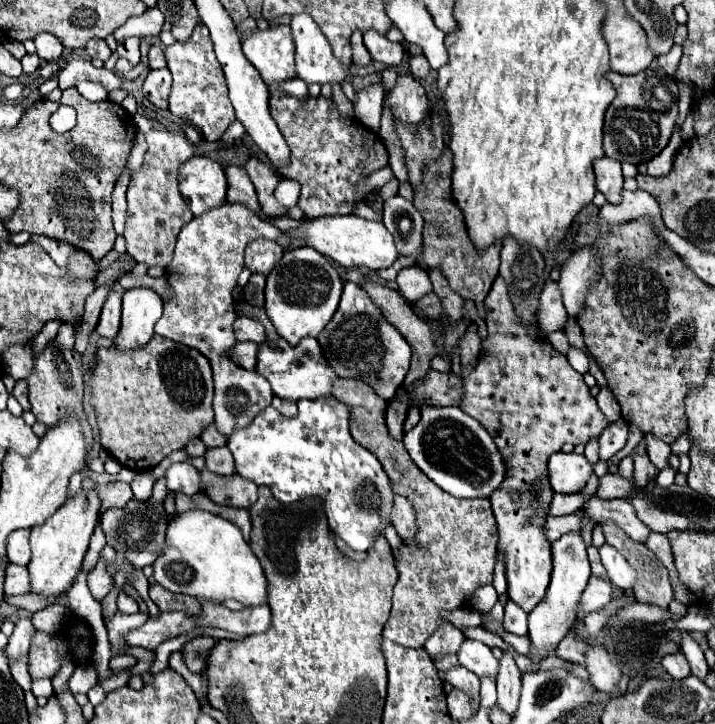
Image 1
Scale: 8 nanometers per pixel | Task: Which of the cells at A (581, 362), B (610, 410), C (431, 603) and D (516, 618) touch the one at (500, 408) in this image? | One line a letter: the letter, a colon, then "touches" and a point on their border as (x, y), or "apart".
A: touches (572, 366)
B: touches (601, 411)
C: touches (495, 522)
D: touches (519, 606)

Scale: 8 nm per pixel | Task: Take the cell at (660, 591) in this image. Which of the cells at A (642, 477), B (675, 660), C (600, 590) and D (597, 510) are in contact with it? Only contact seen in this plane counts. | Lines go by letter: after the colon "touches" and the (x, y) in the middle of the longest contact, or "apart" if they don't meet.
A: apart
B: apart
C: apart
D: touches (623, 530)

